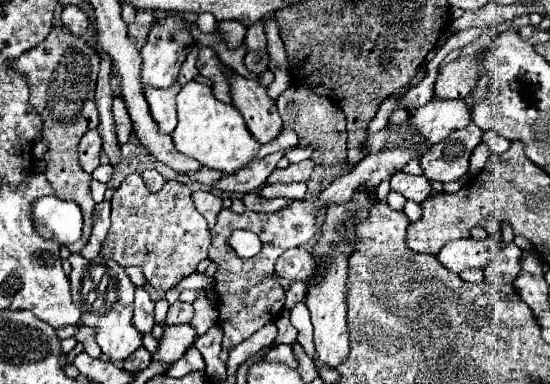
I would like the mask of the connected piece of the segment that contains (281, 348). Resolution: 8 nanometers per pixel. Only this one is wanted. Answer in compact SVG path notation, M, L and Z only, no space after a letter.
M278 345L276 347L276 359L288 359L290 367L298 367L298 361L296 361L290 345Z

